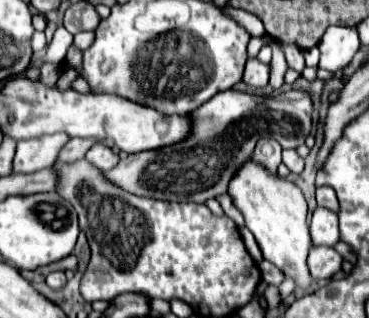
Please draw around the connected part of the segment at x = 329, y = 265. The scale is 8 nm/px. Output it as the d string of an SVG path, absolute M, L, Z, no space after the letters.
M311 247L307 265L313 279L329 279L341 271L341 255L333 247Z

